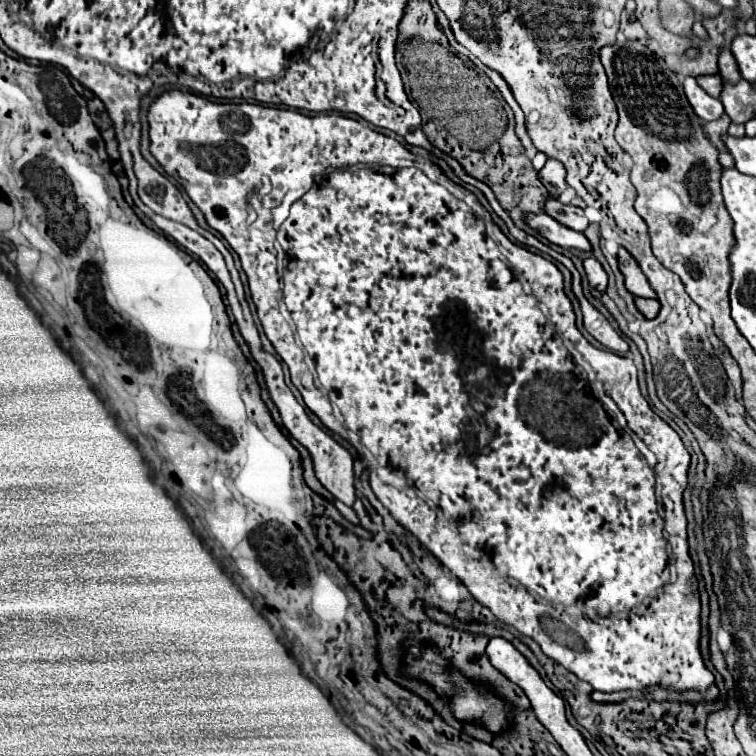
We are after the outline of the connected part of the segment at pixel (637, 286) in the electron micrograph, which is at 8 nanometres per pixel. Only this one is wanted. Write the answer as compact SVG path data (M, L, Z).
M618 249L618 261L620 261L620 271L624 273L626 279L626 289L636 295L636 297L654 297L654 289L650 287L650 281L642 273L638 261L624 249Z

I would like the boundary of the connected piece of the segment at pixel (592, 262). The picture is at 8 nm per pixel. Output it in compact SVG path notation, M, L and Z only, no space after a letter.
M588 257L588 259L584 259L584 267L586 267L586 273L588 273L590 285L598 291L604 291L606 285L608 285L608 273L600 265L600 261L594 259L594 257Z

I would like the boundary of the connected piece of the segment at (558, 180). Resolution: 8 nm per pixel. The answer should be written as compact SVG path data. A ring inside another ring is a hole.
M548 159L546 165L540 169L540 177L544 183L552 185L560 193L566 189L566 169L558 159Z

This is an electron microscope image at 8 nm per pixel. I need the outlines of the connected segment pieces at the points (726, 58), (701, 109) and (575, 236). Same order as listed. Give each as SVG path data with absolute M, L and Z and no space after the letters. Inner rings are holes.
M724 48L718 57L719 74L723 80L737 83L741 80L741 74L734 56L729 48Z
M686 77L684 79L684 93L690 101L690 105L694 107L694 111L698 113L700 119L704 121L714 121L718 119L722 113L724 113L724 105L720 99L714 99L710 97L698 83L696 83L696 77Z
M540 213L540 215L530 217L528 225L532 229L536 229L542 237L546 237L554 245L560 245L560 247L566 247L566 249L578 249L578 251L584 251L584 253L592 255L592 245L586 239L584 233L578 233L578 231L568 229L566 225L558 223L556 219L552 219L546 213Z

